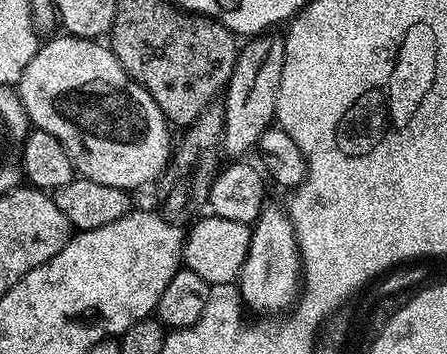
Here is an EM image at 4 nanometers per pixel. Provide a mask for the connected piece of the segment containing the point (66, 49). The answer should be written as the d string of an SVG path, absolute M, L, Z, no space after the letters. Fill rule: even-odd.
M60 36L38 45L31 64L23 72L19 83L19 95L28 121L43 132L51 132L73 161L74 171L82 178L95 180L95 184L107 184L133 192L136 186L160 179L169 164L171 141L170 123L165 121L159 104L121 67L108 45L91 38Z

